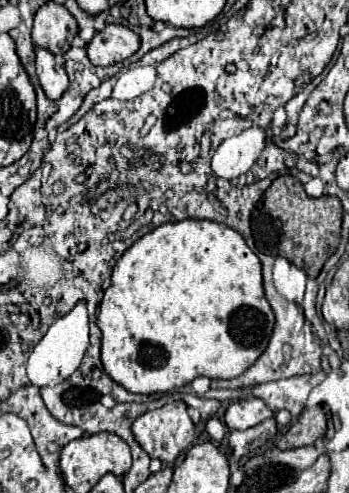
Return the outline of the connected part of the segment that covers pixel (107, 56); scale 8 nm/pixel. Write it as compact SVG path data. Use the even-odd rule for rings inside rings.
M108 25L88 43L88 57L94 65L114 65L140 49L140 35L124 25Z

